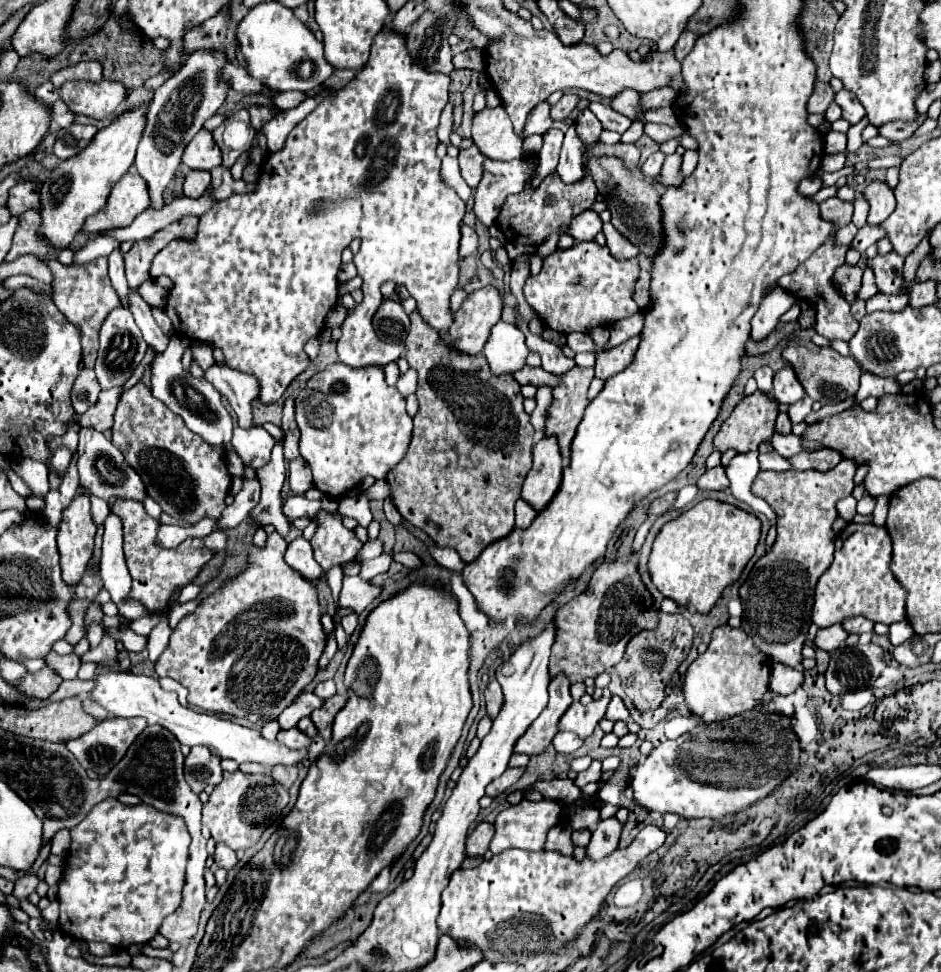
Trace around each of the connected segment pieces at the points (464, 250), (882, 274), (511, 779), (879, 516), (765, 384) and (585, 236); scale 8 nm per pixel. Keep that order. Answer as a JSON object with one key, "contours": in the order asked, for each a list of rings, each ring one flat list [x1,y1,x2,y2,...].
{"contours":[[[462,224,462,240,460,240,460,256,472,256,478,252,478,234,474,228]],[[878,254,874,260,868,260,868,266,874,266,876,284,882,294,900,294,904,290,904,276,902,276,902,256]],[[508,768,500,778,496,778,494,782,488,784,486,794,492,796,492,798,496,798,496,796,502,794,504,790,508,790,512,784,516,784,516,782,522,778,524,772,526,772,526,768]],[[878,496,876,508,874,508,874,512,872,512,876,526,884,526,884,522,886,522,886,512,888,512,888,502,890,502,890,496]],[[760,366,760,368,754,372,754,378,756,378,756,382,758,382,758,388,760,388,762,392,766,392,766,394,772,392,772,376,774,376,774,372,772,372,770,366]],[[586,210,586,212,578,214,578,216,572,220,568,234,574,236,576,240,580,240,580,242,586,242,586,240,594,240,594,236,596,236,600,230,602,230,600,214,594,212,594,210]]]}

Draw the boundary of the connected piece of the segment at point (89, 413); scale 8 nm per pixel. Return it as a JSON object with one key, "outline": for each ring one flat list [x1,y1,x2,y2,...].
{"outline":[[124,386,102,390,100,396,98,396,98,402,94,406,90,406,84,414,74,414,72,416,72,420,68,424,68,430,74,424,78,424,78,426,92,426,98,432,110,430,112,424,114,424,114,412,116,412,116,406,118,406,118,400,120,400,122,392,124,392]]}

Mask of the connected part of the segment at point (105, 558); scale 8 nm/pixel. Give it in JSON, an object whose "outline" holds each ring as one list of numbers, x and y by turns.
{"outline":[[108,514,104,528,106,530,104,530,104,544,102,544,102,560,100,560,104,588,110,592,112,602,118,606,122,616,142,618,148,612,142,610,142,604,138,604,138,600,128,598,132,582,122,550,122,520,118,520,118,516,114,514]]}

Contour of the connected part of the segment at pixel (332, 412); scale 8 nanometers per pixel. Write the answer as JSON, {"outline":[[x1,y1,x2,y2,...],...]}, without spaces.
{"outline":[[334,362,328,368,316,372,296,398,296,422,302,432,300,454,308,462,314,474,314,486,326,496,340,498,348,490,358,488,362,478,384,478,398,460,406,454,412,436,412,418,406,412,404,396,388,386,384,380,384,368,350,368,342,362]]}

